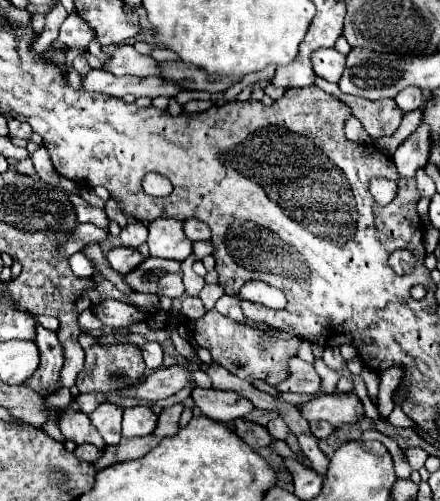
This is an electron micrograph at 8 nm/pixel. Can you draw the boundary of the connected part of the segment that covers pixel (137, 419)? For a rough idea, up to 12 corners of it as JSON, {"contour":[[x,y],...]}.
{"contour":[[148,407],[124,409],[122,437],[146,437],[158,417]]}

